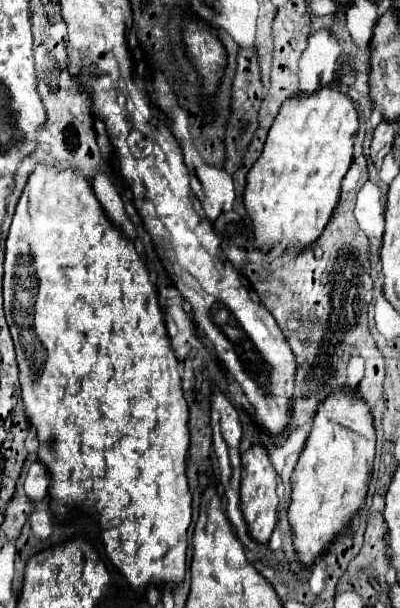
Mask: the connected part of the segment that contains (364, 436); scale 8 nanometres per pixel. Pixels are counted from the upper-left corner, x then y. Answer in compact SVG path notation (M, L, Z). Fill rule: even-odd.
M339 386L317 408L311 434L291 476L293 492L289 522L293 528L293 546L297 560L311 566L315 558L335 540L359 510L371 480L375 458L373 414L359 388Z

